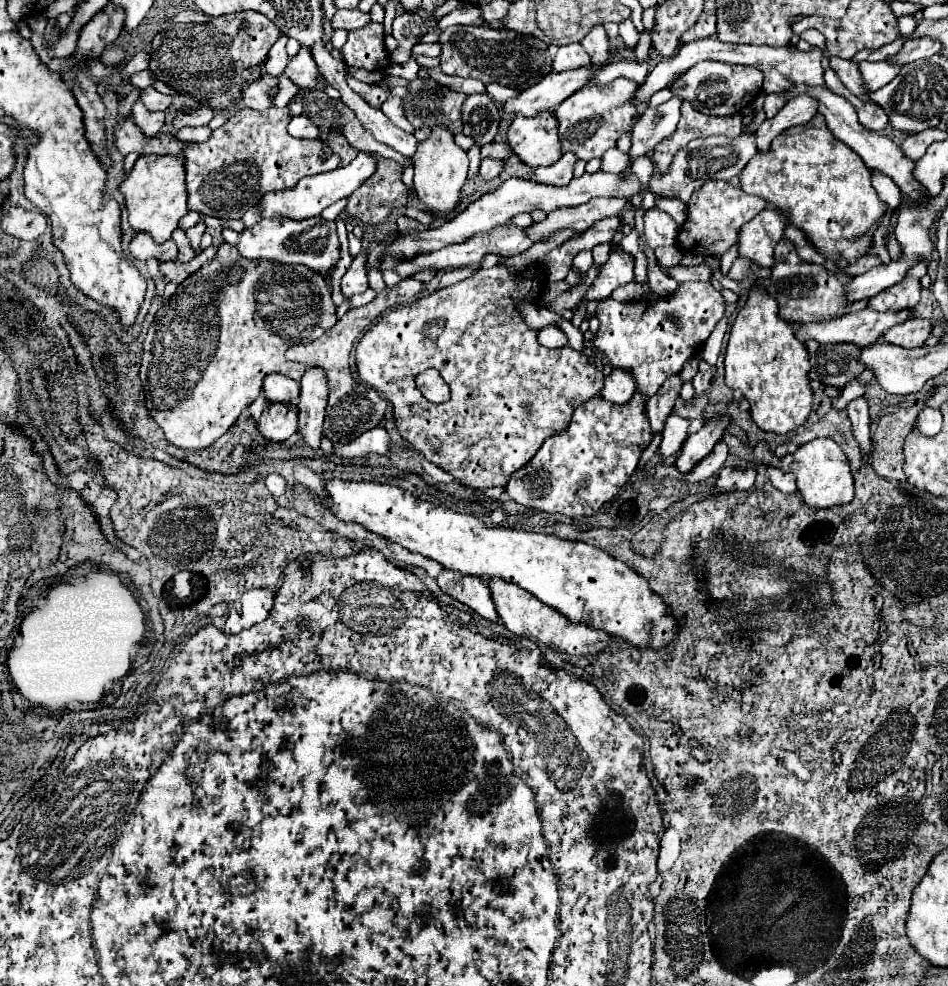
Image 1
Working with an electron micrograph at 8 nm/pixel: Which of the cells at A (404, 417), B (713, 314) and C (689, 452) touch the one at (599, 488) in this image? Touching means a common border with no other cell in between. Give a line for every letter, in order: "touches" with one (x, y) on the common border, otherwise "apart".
A: touches (549, 436)
B: touches (641, 395)
C: apart

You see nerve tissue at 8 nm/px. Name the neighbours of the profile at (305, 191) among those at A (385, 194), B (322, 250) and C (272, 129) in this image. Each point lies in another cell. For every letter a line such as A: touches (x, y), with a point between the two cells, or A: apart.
A: touches (366, 178)
B: touches (290, 218)
C: touches (296, 184)

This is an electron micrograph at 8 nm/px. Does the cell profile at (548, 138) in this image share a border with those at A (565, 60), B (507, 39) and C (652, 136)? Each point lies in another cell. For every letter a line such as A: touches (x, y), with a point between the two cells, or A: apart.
A: apart
B: apart
C: apart

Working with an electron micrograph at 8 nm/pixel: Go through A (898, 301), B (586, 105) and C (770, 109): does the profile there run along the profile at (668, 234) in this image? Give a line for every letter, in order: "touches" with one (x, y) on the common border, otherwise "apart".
A: apart
B: apart
C: apart

